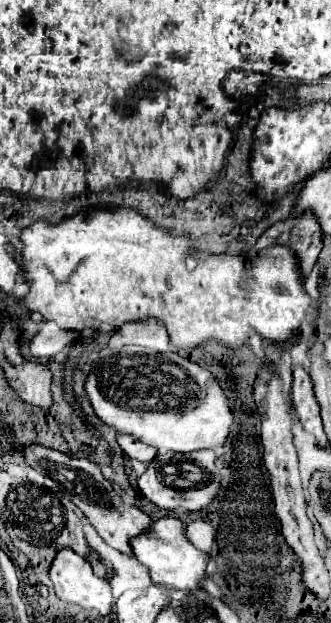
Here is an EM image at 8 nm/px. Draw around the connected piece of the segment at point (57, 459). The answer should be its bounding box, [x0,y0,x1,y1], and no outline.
[24,446,152,556]

